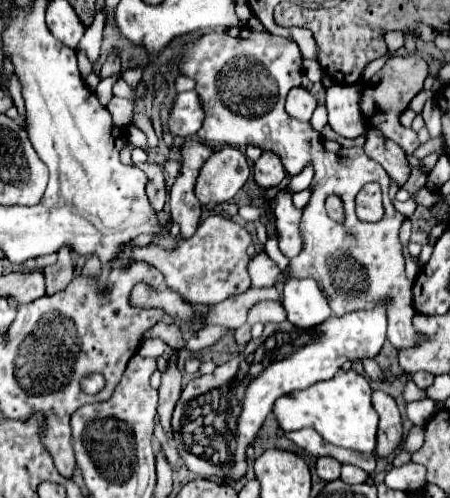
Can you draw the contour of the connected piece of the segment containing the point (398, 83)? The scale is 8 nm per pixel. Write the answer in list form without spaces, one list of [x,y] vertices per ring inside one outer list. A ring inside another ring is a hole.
[[[392,56],[384,64],[384,68],[378,74],[374,74],[362,88],[360,110],[362,110],[364,122],[370,128],[380,130],[390,140],[398,142],[406,152],[414,152],[420,146],[420,142],[418,142],[416,132],[412,128],[404,128],[400,124],[400,114],[408,108],[416,90],[422,90],[422,84],[424,84],[426,76],[428,76],[426,60],[422,60],[418,56]]]

